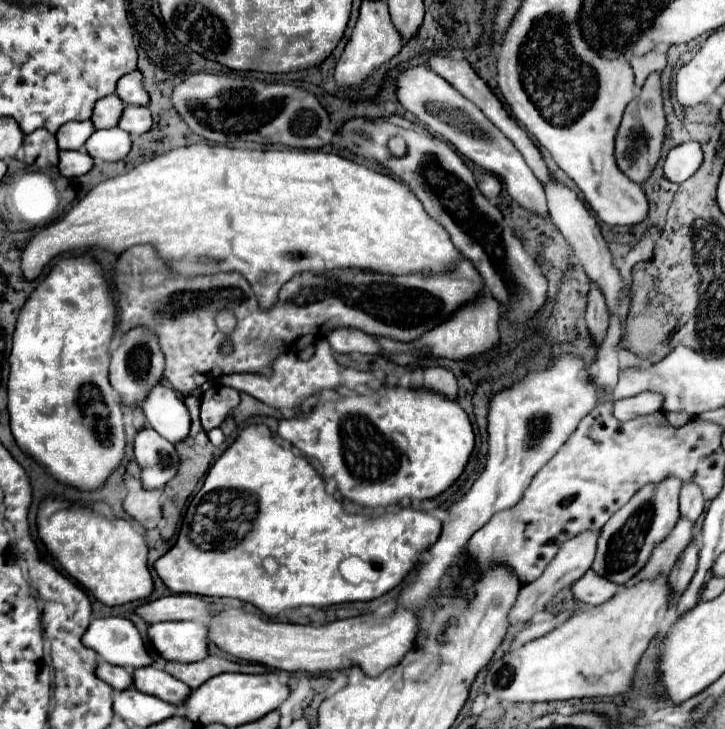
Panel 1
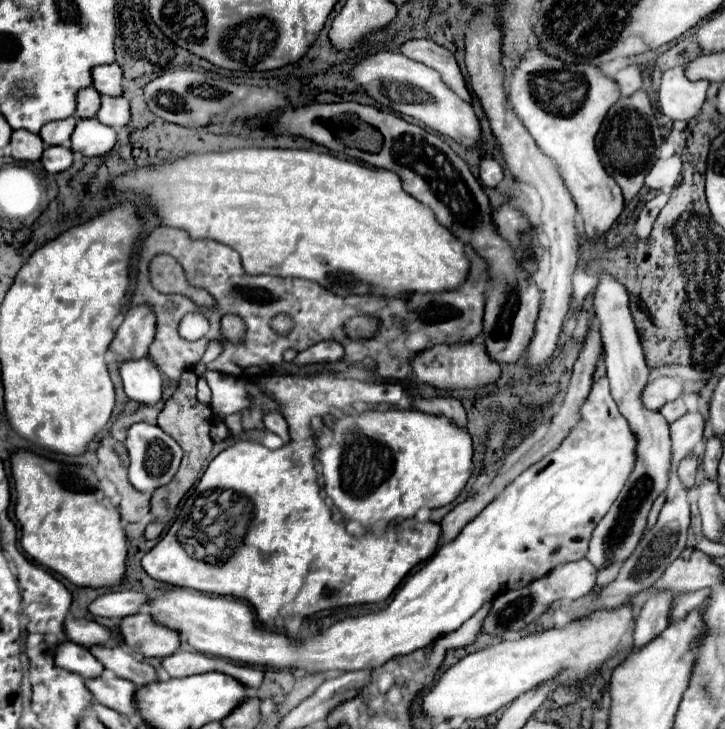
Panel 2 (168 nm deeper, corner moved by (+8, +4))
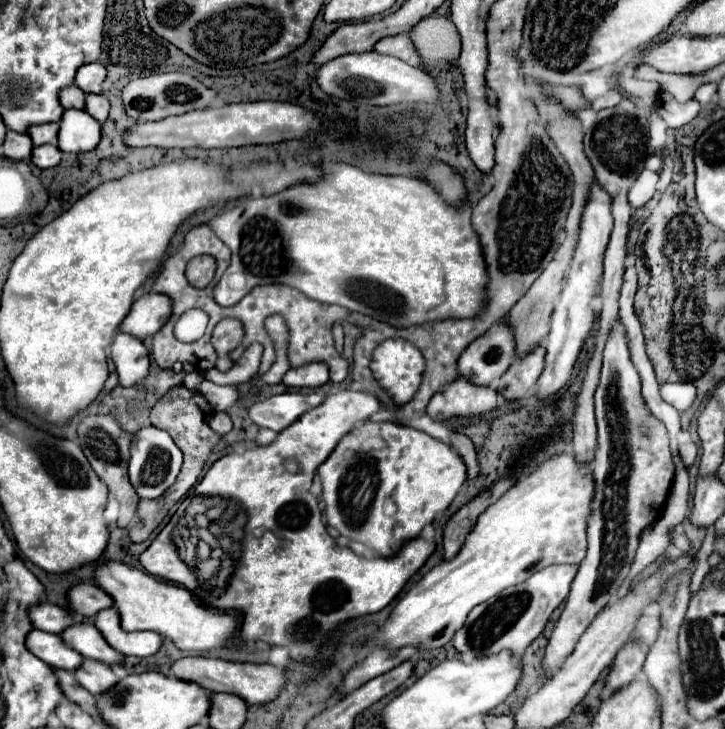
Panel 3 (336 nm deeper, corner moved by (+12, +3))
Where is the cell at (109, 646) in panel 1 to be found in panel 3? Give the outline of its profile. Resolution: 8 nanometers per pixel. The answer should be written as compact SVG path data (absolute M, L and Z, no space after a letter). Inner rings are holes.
M40 601L32 607L28 607L28 619L34 629L54 633L54 635L62 633L66 627L72 625L70 611L60 605L52 605L48 601Z

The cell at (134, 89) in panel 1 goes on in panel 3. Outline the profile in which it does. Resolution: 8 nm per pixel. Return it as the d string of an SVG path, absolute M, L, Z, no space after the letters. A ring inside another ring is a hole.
M86 63L78 69L74 77L74 85L80 87L84 93L102 93L100 85L106 77L106 69L100 63Z

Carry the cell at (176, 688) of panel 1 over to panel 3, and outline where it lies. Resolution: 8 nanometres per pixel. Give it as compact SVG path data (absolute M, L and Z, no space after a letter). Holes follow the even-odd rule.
M74 623L68 629L64 629L64 633L60 633L60 637L64 639L64 643L68 647L72 647L74 651L78 651L84 657L102 661L102 663L120 663L124 659L124 655L116 653L106 641L104 637L100 637L100 631L92 625L92 623Z

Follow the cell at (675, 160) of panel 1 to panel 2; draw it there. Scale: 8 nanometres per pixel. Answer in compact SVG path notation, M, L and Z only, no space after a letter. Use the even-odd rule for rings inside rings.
M670 156L670 158L660 158L652 166L652 170L646 176L646 186L648 188L672 188L680 182L682 174L682 158L680 156Z

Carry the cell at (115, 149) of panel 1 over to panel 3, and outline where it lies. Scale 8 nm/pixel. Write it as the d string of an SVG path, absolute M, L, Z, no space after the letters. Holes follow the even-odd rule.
M84 109L64 111L58 131L58 147L66 153L92 151L100 141L100 123Z

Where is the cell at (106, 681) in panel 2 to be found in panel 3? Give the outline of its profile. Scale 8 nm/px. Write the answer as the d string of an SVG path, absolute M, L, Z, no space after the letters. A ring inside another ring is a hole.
M84 659L82 665L74 671L74 677L92 695L104 693L106 689L116 685L116 679L118 679L110 669L110 665L104 665L102 661L88 661L88 659Z

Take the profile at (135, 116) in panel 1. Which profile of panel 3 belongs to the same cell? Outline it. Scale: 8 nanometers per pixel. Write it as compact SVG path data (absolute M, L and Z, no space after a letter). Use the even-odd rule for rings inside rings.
M100 93L100 95L86 95L86 105L84 105L86 113L90 113L98 123L104 123L106 117L108 117L108 109L110 109L110 103L108 99Z

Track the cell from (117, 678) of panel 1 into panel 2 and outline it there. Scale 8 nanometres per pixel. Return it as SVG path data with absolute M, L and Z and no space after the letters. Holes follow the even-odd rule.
M66 642L56 648L56 666L76 672L84 678L96 678L104 674L104 666L100 664L100 660L96 660L88 648L74 642Z

